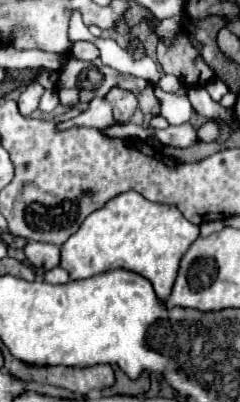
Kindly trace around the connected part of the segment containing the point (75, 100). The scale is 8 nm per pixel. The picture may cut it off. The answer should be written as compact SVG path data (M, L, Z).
M61 87L61 91L59 91L59 101L61 101L61 105L65 105L65 107L77 107L77 105L81 105L81 103L79 103L79 91L77 91L77 89L65 89L65 87Z

